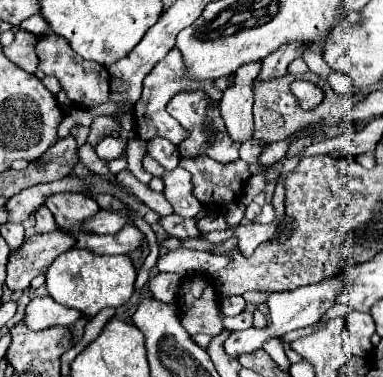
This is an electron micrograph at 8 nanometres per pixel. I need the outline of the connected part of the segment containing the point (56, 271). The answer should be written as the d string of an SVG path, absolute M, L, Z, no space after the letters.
M76 249L62 253L48 267L46 287L50 297L66 307L82 311L86 317L94 317L104 307L124 305L134 291L136 269L128 255L96 255L90 249Z

